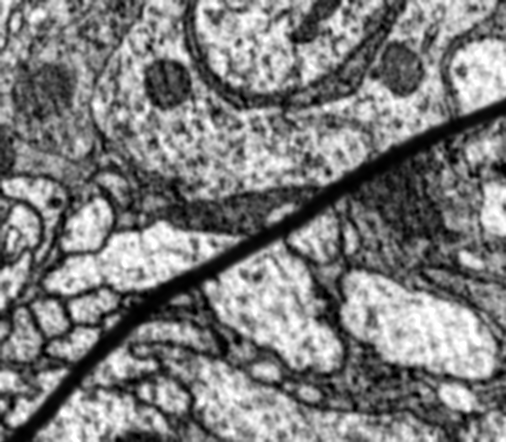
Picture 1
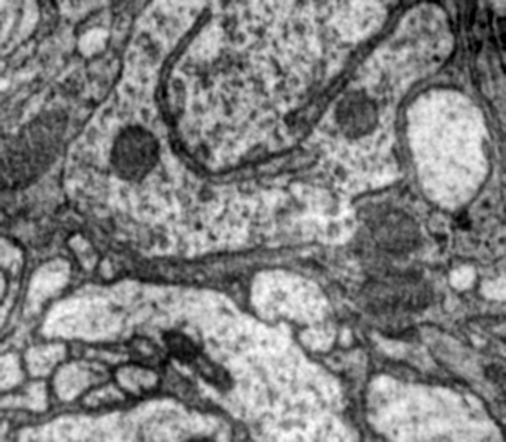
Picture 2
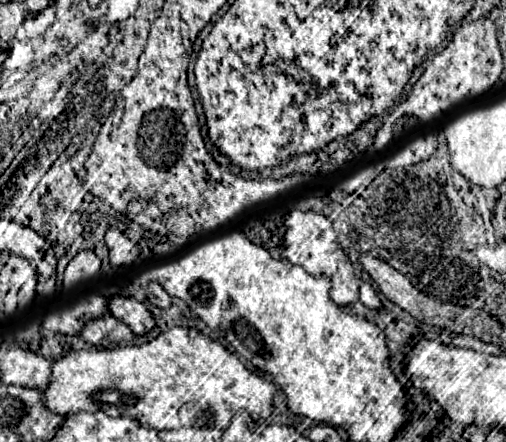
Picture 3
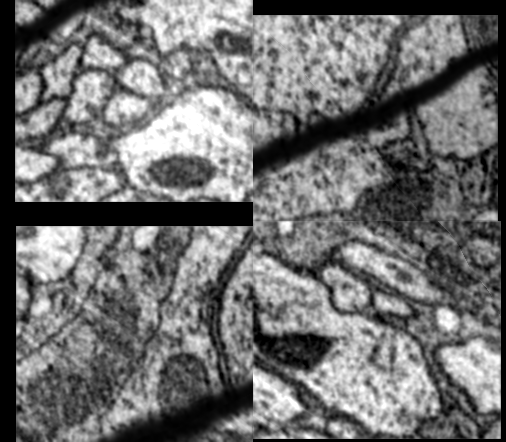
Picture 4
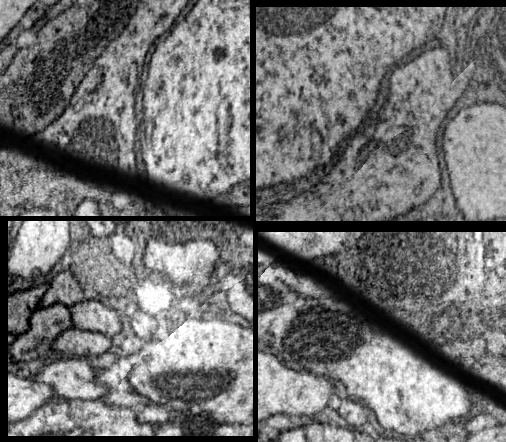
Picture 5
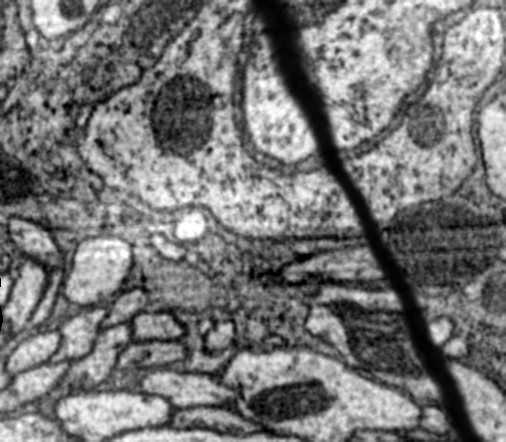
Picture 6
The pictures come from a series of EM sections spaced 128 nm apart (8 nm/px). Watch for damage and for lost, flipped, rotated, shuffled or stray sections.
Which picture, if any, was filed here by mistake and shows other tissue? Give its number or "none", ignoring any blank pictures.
none

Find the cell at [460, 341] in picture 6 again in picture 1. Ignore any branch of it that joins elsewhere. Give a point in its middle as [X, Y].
[351, 237]

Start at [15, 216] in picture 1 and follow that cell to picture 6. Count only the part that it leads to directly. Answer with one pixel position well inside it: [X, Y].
[26, 294]

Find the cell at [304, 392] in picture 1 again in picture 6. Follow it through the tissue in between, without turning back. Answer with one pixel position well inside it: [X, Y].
[433, 419]

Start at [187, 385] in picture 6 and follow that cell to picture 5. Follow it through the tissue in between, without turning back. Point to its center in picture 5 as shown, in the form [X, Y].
[71, 379]

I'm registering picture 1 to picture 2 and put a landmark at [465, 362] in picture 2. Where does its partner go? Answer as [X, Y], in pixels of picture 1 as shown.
[495, 300]

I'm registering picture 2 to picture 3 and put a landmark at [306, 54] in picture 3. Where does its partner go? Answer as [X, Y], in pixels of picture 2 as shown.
[254, 47]

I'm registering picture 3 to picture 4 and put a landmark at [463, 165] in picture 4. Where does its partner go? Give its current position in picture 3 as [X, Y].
[491, 197]

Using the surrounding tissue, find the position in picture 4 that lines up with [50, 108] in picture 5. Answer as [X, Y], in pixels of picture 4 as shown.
[126, 343]

